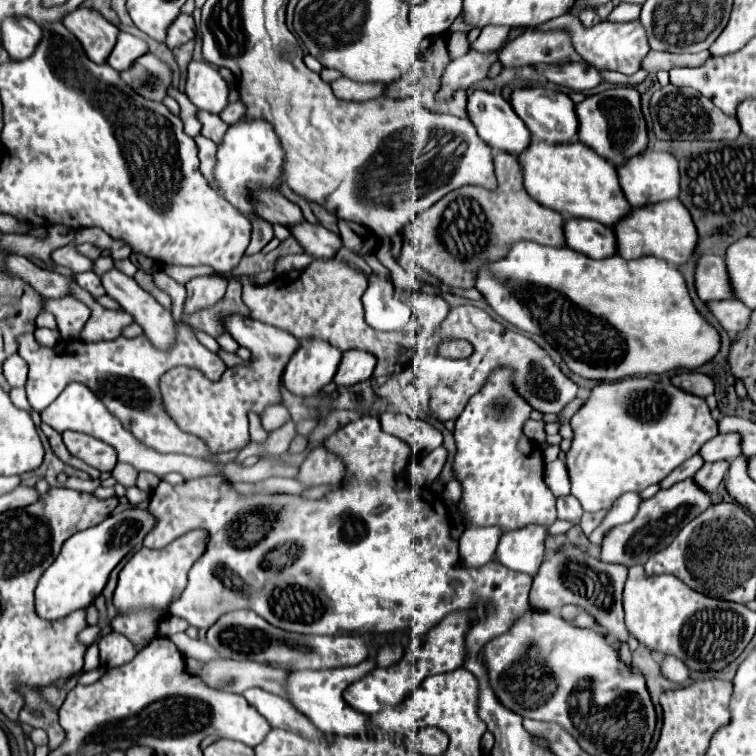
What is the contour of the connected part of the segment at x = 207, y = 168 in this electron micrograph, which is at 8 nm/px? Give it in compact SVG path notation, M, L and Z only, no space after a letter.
M198 135L194 141L196 141L198 149L200 149L200 153L198 153L200 171L208 179L208 183L212 183L212 167L216 165L216 143L212 143L210 139L206 139L202 135Z

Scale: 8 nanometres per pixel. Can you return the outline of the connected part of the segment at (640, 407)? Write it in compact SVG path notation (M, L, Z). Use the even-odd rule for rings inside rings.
M632 377L616 383L598 383L592 387L590 397L574 413L572 421L572 447L566 453L566 469L570 477L570 493L580 501L584 511L608 511L612 503L628 493L640 493L648 485L660 483L670 471L696 455L700 447L718 435L718 425L702 397L690 395L670 383L652 381L650 377Z

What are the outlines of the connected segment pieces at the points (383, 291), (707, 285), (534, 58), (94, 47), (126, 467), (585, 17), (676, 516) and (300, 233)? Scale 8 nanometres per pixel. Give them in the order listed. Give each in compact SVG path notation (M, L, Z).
M370 275L370 285L364 293L364 309L366 323L378 331L398 331L410 315L408 305L394 297L392 283L378 275Z
M702 255L696 261L694 285L696 285L696 295L702 301L718 301L734 297L728 283L724 259L718 255Z
M532 29L508 43L500 51L500 63L504 67L524 67L524 65L558 65L580 61L582 57L572 47L568 31L540 31Z
M86 7L68 13L62 23L72 31L72 35L76 35L94 63L106 63L118 35L118 29L112 23L108 23L98 11Z
M118 463L118 465L114 467L114 471L112 471L112 477L114 477L118 483L126 485L126 487L134 487L134 485L136 485L138 471L136 471L130 463Z
M590 6L584 8L578 17L585 27L592 27L601 21L595 9Z
M692 479L680 481L680 483L672 485L670 489L658 491L654 497L640 503L638 513L632 521L624 523L624 525L616 525L604 535L600 561L618 563L624 567L644 565L648 561L650 553L656 553L656 551L662 551L664 547L668 547L668 543L672 543L672 539L678 535L678 531L686 523L690 523L694 517L698 517L702 511L706 511L706 507L710 507L710 505L712 505L710 495L706 495Z
M308 221L296 223L296 227L290 227L290 233L304 247L306 253L320 259L334 257L334 253L338 253L342 247L338 235L324 229L322 225L314 225Z

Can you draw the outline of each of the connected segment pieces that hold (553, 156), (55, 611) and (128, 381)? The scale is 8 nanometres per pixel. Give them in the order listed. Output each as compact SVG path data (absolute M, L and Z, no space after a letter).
M532 139L528 151L518 155L518 161L522 165L522 183L528 195L564 217L584 217L614 225L630 211L630 203L624 199L618 185L614 165L580 141L572 141L570 145L548 145Z
M126 509L122 513L112 513L102 523L84 529L76 535L72 535L56 561L46 569L46 573L40 577L40 583L36 587L36 613L42 615L42 619L56 621L64 619L70 613L88 607L94 603L94 599L102 593L110 571L138 545L142 543L144 535L154 527L156 519L148 513L148 509Z
M178 325L178 341L176 347L172 347L170 351L154 349L144 335L134 339L118 337L114 341L98 343L86 343L80 339L60 339L54 347L40 345L34 339L34 335L22 335L18 355L24 357L30 365L26 395L32 409L43 411L44 407L52 403L52 399L56 399L62 393L62 389L68 383L84 383L106 405L106 409L112 415L116 415L116 419L120 419L122 427L130 431L140 443L146 443L158 453L186 453L198 459L208 459L208 447L198 437L180 431L178 425L170 419L170 415L164 411L158 389L158 379L168 369L178 365L194 367L211 381L219 380L226 369L224 361L216 353L200 345L188 327Z

